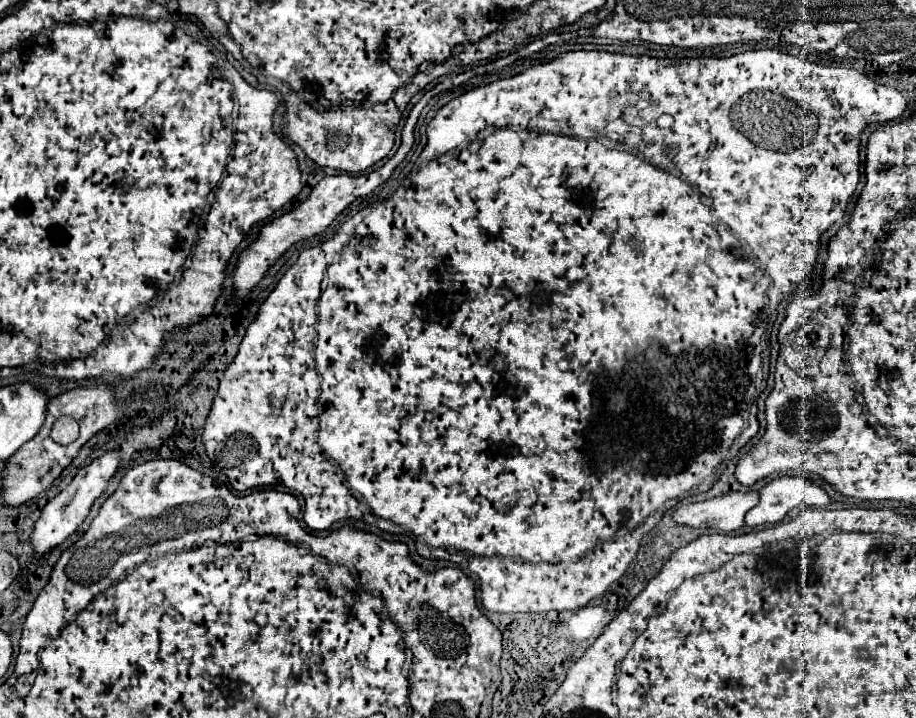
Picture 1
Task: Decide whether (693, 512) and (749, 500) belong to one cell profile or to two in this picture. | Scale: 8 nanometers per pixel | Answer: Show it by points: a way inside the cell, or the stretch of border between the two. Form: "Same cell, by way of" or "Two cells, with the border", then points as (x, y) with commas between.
Same cell, by way of (721, 512)

